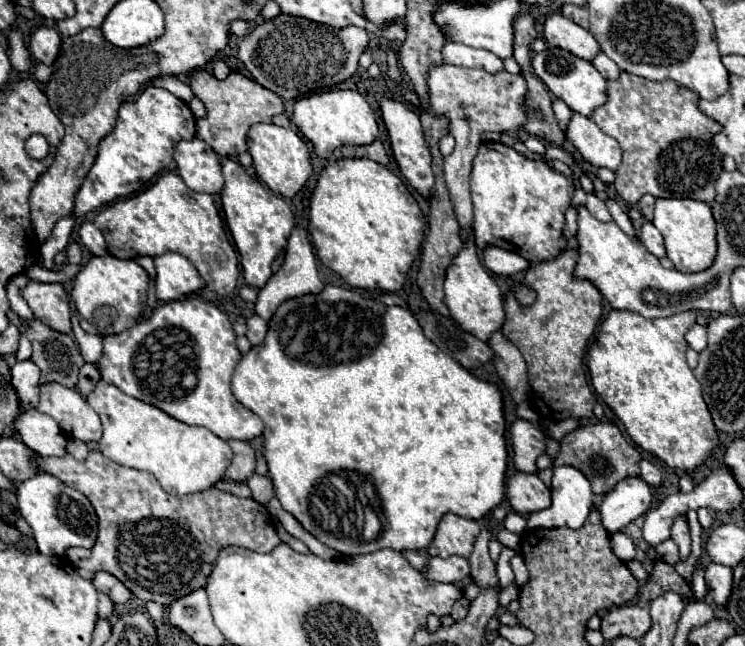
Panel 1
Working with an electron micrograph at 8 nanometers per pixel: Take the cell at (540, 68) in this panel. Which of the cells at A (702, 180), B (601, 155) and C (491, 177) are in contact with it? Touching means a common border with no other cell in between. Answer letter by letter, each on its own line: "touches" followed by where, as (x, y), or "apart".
A: touches (605, 101)
B: touches (581, 115)
C: apart

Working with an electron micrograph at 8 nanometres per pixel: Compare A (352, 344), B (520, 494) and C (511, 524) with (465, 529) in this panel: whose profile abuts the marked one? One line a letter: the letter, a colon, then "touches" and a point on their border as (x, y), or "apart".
A: touches (440, 520)
B: apart
C: apart

